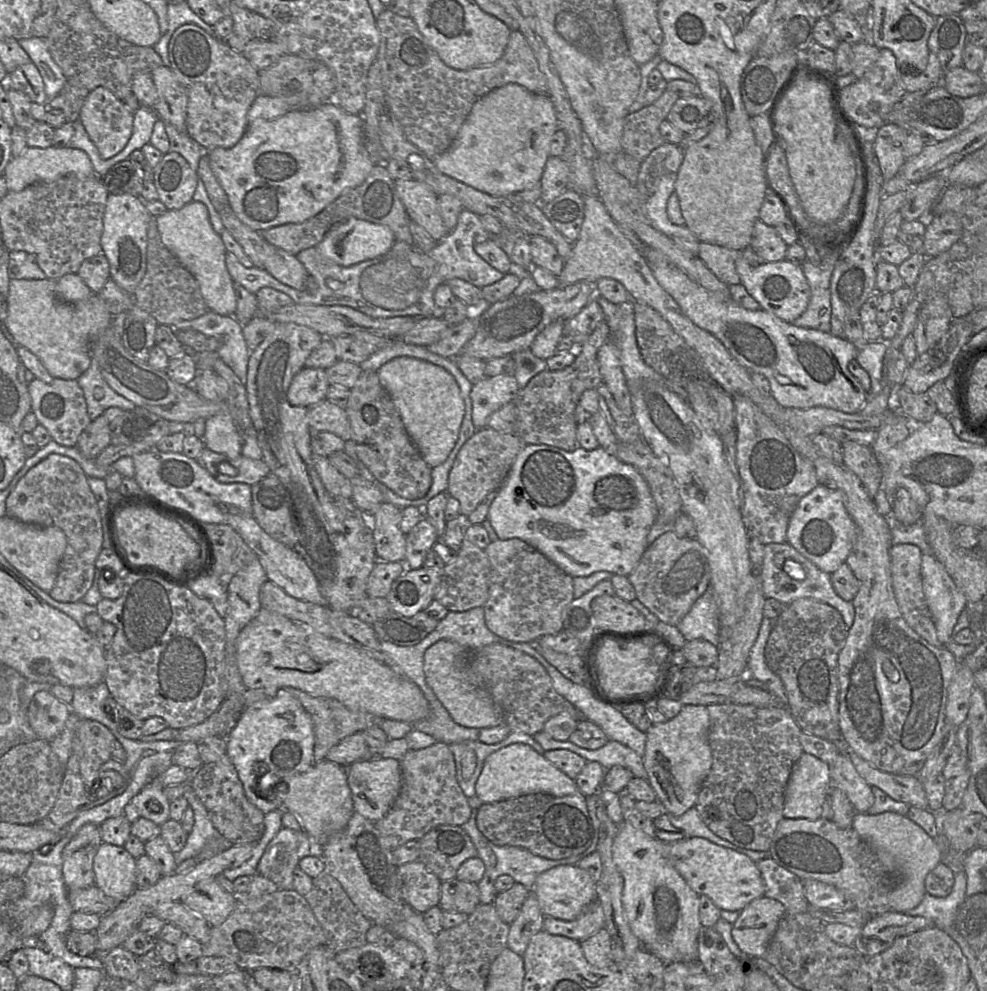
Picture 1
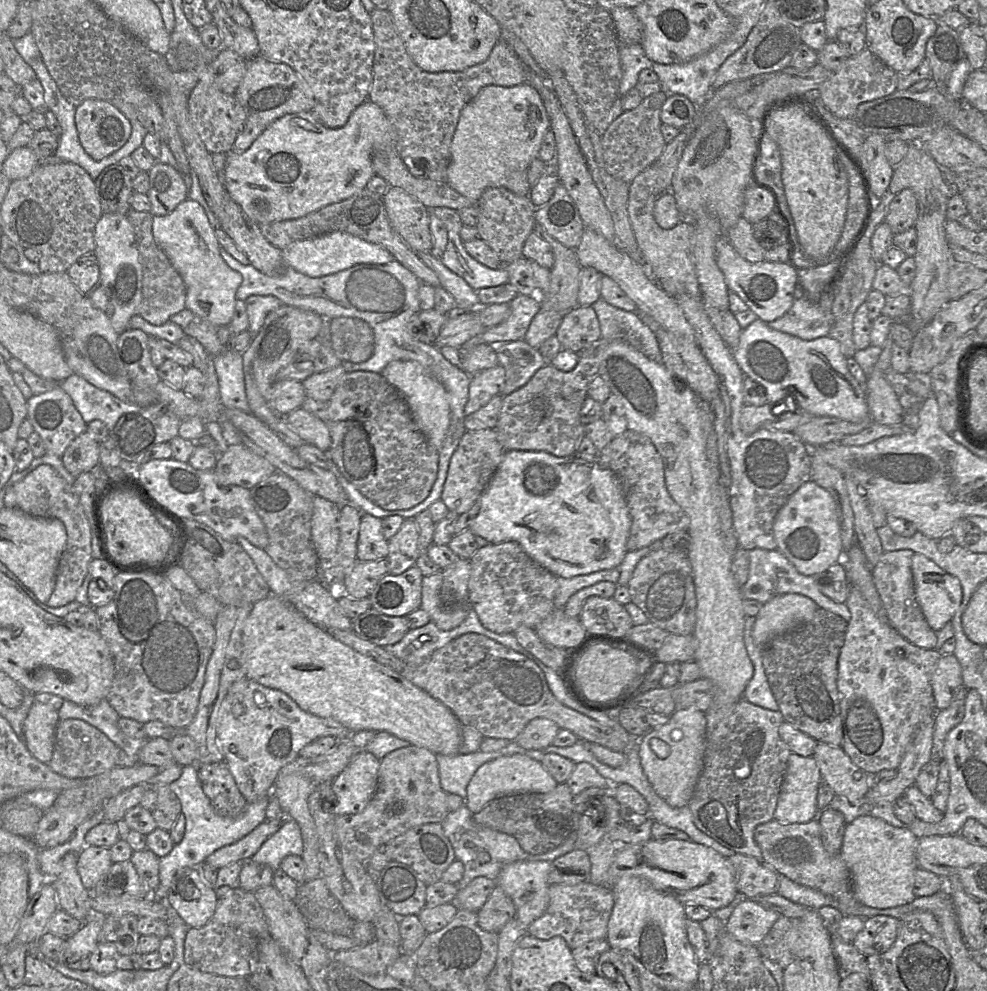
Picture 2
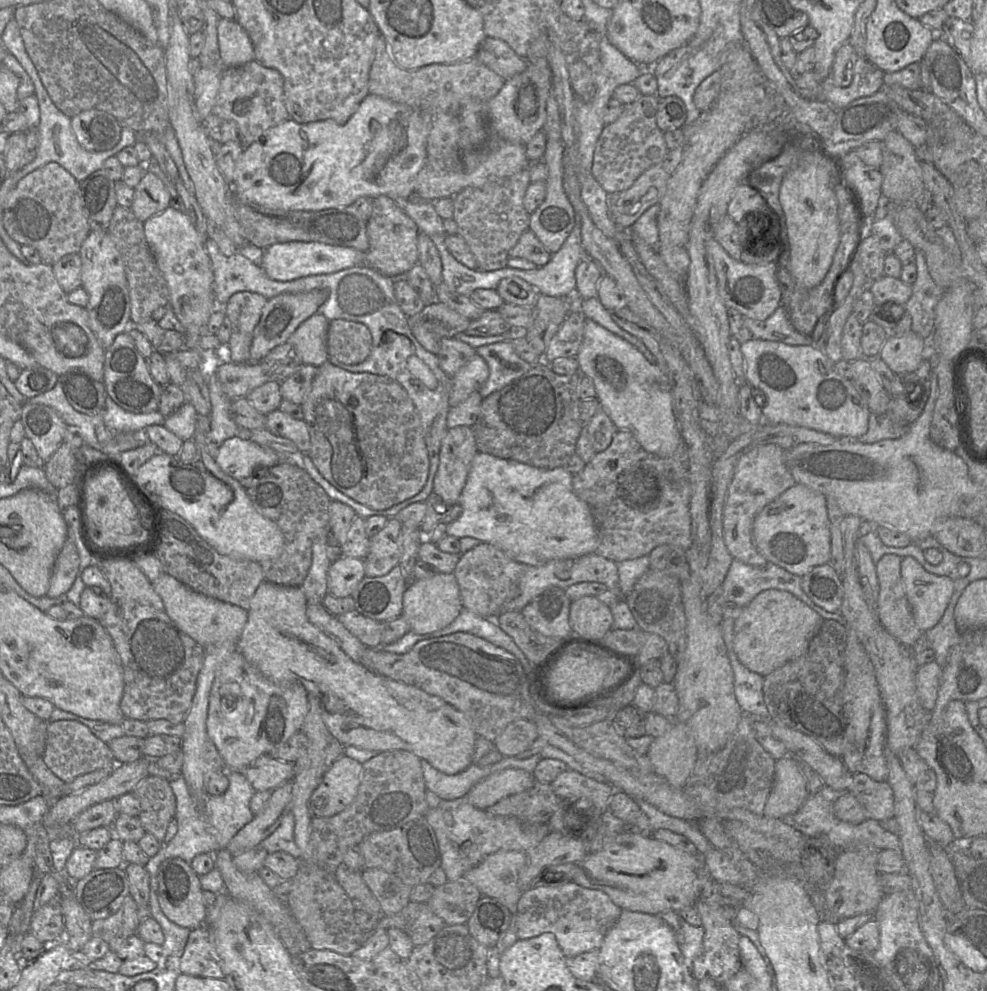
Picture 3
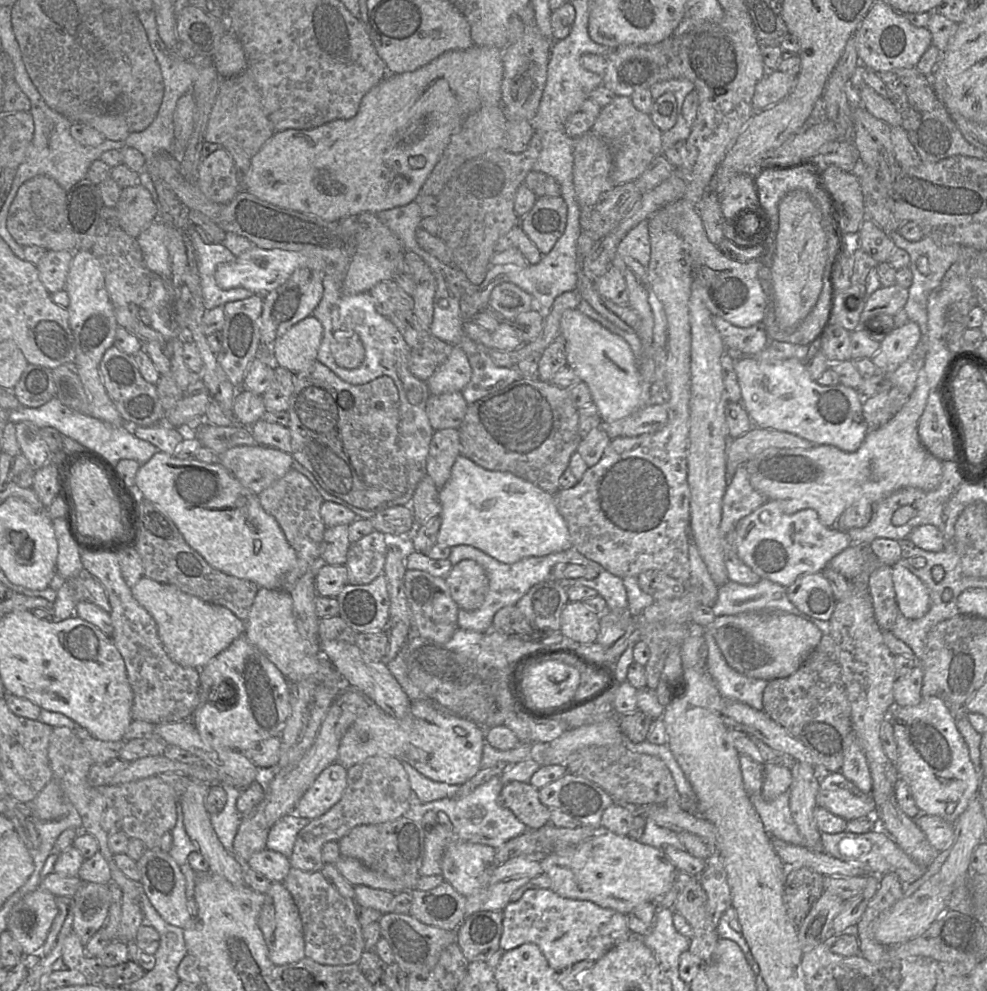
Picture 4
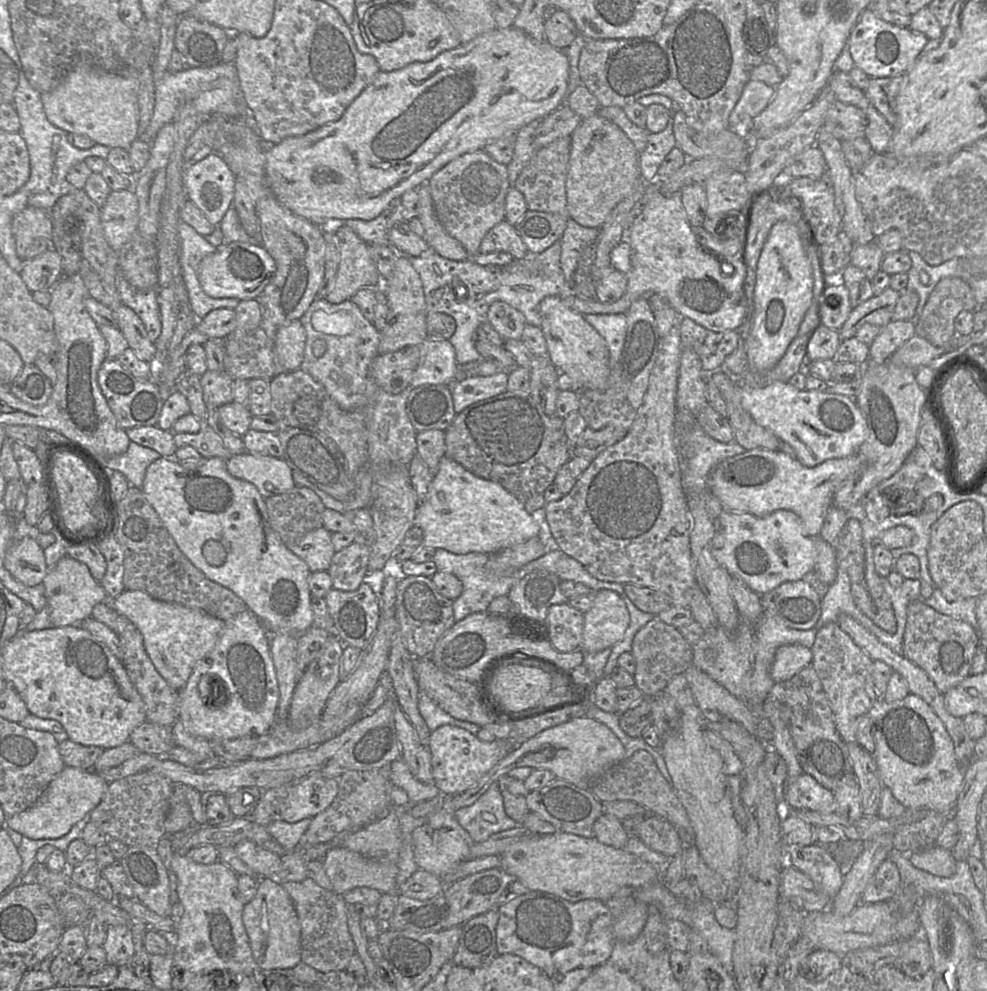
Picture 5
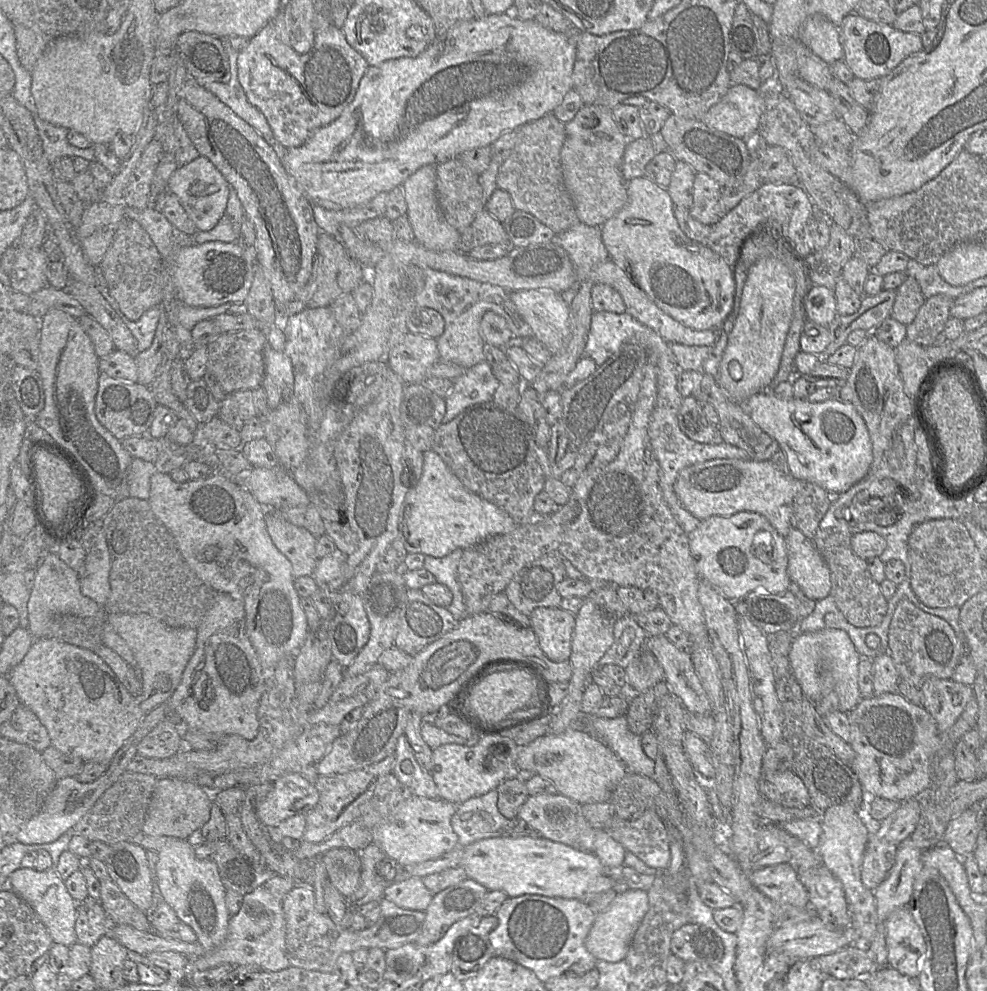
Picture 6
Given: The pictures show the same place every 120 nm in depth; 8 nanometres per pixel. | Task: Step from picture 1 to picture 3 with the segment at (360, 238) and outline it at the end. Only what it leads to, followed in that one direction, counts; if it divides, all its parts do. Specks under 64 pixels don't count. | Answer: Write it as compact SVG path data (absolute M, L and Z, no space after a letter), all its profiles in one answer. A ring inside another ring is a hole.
M292 241L276 243L264 250L260 266L267 276L277 281L291 281L311 275L330 274L364 263L365 252L350 247L320 242Z

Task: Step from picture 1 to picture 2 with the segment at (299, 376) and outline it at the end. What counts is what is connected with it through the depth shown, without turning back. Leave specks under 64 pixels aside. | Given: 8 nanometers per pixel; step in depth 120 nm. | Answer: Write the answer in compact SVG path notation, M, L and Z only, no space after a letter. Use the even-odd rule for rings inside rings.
M276 380L270 390L269 404L279 415L301 408L306 399L306 392L302 381L299 380Z

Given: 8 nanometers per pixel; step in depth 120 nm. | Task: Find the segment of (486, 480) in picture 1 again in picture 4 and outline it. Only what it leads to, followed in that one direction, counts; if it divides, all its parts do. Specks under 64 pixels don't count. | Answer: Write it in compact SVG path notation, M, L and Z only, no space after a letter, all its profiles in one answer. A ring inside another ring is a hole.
M455 428L436 430L429 446L426 472L438 489L449 480L452 466L459 455L461 455L459 430Z

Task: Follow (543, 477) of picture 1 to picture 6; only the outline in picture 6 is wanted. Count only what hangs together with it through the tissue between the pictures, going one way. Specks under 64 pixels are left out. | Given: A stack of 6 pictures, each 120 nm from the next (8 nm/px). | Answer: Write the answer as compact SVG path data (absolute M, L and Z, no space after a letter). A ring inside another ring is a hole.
M436 452L423 453L421 478L408 490L403 504L399 538L408 554L443 557L489 536L511 532L517 526L505 511L467 490Z

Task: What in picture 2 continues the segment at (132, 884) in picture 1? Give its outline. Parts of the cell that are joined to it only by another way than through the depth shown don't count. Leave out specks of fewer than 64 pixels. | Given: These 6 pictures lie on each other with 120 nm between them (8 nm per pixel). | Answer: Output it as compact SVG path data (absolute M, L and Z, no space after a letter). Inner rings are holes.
M85 845L79 852L77 872L85 888L92 889L106 875L113 864L109 848Z

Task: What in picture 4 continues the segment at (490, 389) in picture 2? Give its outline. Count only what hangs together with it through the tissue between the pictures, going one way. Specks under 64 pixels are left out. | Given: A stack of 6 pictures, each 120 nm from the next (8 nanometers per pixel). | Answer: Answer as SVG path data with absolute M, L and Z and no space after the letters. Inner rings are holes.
M454 345L447 360L426 380L426 383L431 394L461 392L470 381L471 375L468 355L459 345Z

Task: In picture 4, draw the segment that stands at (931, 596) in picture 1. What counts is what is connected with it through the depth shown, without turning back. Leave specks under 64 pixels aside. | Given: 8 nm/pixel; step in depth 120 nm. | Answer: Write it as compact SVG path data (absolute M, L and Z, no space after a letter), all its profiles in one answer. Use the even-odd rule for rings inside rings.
M898 563L892 567L892 581L901 613L908 619L924 617L930 608L930 595L924 583Z

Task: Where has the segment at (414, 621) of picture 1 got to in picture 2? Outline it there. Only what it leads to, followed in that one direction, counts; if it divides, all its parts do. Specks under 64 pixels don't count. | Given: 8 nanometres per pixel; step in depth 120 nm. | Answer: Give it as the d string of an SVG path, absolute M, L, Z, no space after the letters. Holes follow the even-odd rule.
M371 608L351 619L351 629L359 637L384 647L399 642L410 628L406 616L388 616Z

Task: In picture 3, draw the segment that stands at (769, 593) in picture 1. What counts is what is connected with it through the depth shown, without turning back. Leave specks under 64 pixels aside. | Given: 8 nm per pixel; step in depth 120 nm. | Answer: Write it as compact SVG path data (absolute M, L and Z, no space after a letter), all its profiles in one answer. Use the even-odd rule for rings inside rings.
M734 559L721 584L722 598L725 601L745 606L763 591L770 589L788 591L814 609L824 620L833 619L844 623L841 609L838 612L832 613L813 603L813 601L803 591L801 587L801 579L801 576L792 574L781 566L769 561L767 561L765 565L755 567Z

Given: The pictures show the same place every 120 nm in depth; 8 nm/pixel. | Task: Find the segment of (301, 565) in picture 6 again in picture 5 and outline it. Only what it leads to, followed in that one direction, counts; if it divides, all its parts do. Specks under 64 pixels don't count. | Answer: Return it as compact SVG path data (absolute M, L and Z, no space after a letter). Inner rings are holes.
M324 527L305 534L297 543L287 545L313 572L327 571L336 553L331 541L332 533Z

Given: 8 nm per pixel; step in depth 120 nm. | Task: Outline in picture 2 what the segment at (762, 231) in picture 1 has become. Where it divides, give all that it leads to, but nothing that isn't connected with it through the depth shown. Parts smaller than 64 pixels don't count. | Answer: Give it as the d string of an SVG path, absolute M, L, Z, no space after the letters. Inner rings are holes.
M743 217L726 231L725 236L736 252L745 260L752 263L763 262L766 249L754 236L754 224Z

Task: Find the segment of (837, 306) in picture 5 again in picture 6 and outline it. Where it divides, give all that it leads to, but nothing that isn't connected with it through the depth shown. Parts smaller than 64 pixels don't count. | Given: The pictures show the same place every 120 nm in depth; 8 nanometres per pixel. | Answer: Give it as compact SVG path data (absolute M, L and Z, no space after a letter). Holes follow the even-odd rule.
M811 286L804 298L805 316L821 326L828 327L838 315L834 290L825 286Z

